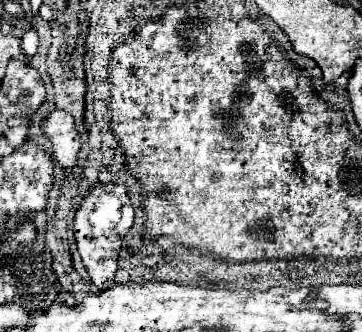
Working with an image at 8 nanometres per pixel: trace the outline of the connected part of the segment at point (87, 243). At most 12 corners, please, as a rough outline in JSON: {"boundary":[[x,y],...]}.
{"boundary":[[96,182],[76,212],[94,292],[108,290],[136,214],[130,194]]}

